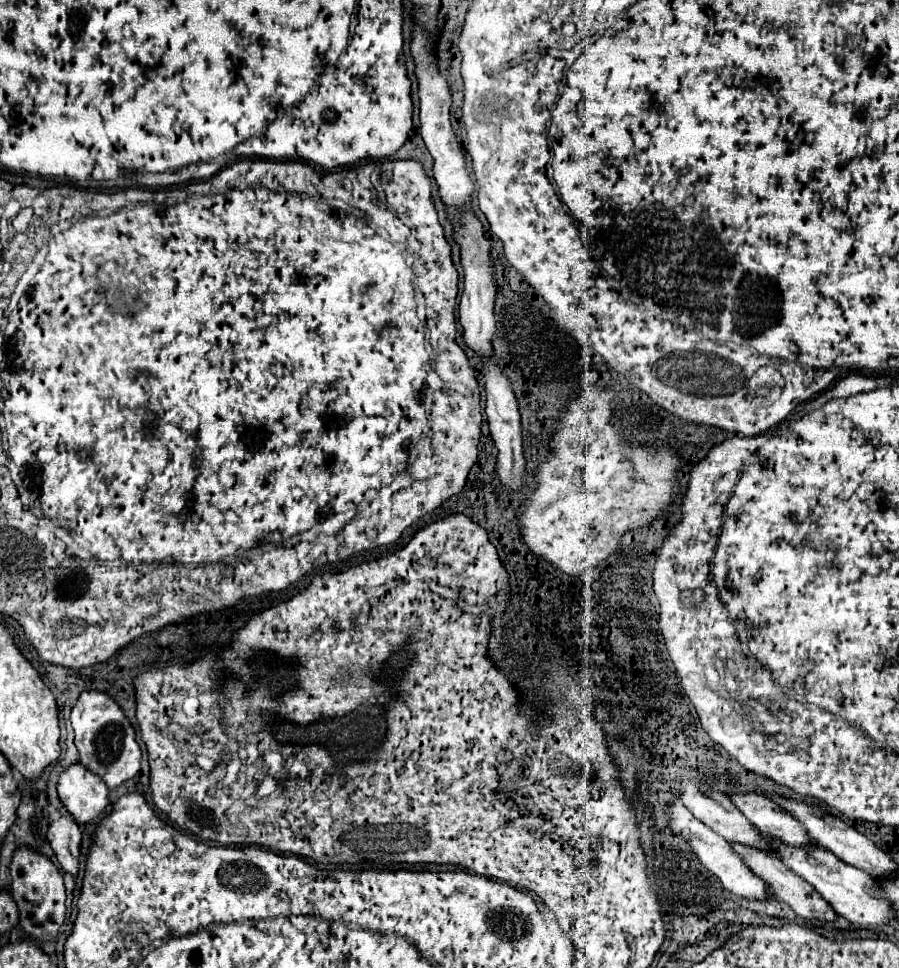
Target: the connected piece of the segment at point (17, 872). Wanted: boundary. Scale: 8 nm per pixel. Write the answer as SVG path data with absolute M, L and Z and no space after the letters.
M22 844L14 852L10 872L12 872L12 898L16 900L20 910L22 930L38 942L56 938L58 928L64 924L64 914L66 914L64 878L58 866L50 858L46 858L40 850L32 850L26 844Z

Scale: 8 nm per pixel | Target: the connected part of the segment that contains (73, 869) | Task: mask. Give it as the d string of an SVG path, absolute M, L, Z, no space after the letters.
M62 814L58 820L54 820L48 828L48 842L60 862L60 866L70 872L72 876L78 874L78 856L80 856L80 826L72 818L72 814Z

